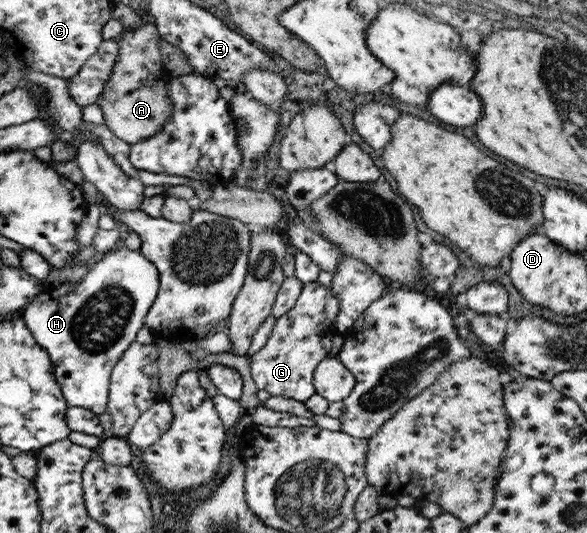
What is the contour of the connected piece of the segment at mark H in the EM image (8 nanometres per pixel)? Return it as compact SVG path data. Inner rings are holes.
M123 244L108 251L98 261L89 263L88 269L88 273L79 282L63 284L38 294L24 306L21 319L32 338L35 338L34 342L41 351L46 352L67 406L90 410L97 416L104 413L107 407L112 367L134 341L136 331L143 326L146 312L156 298L160 282L156 267L138 250L127 249Z

